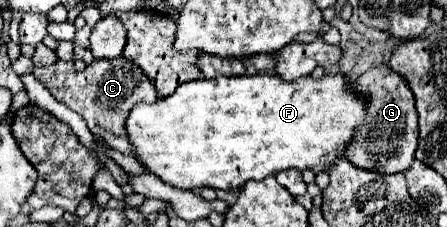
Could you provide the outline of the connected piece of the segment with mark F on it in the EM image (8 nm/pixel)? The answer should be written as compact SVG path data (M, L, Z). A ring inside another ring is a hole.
M255 74L255 76L215 76L211 80L205 80L205 78L191 80L183 86L179 86L175 90L175 94L171 94L167 98L159 98L153 104L139 102L129 112L127 122L125 122L125 130L129 136L129 144L133 146L135 158L147 168L149 174L157 176L165 184L171 184L171 186L181 188L181 190L195 190L195 188L209 186L215 190L231 192L235 188L241 188L249 180L263 180L265 176L275 176L277 172L283 172L289 168L299 168L299 170L313 168L315 172L329 170L331 164L335 164L335 160L339 156L343 156L343 148L347 148L347 140L351 140L351 136L355 136L355 124L359 124L359 120L363 120L363 100L355 100L355 96L351 96L351 86L347 84L347 78L343 74L329 74L329 76L323 76L319 80L305 76L305 78L297 78L293 82L285 82L279 76Z

